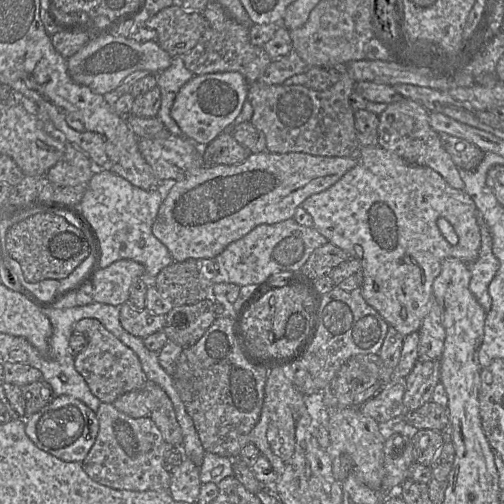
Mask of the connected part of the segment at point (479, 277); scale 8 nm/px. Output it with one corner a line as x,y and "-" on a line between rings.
477,213
481,245
477,259
469,265
471,279
469,289
482,308
489,312
492,299
489,295
489,284
499,269
499,261
492,251
492,235
482,215

